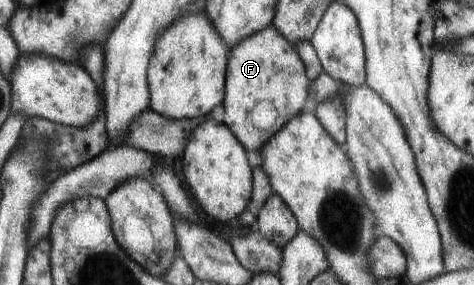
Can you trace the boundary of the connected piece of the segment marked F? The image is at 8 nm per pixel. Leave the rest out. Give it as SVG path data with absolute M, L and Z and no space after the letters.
M273 24L241 40L230 50L228 58L223 120L254 159L277 130L304 111L310 82L296 46Z

